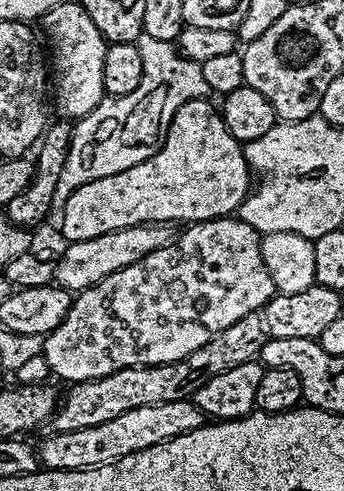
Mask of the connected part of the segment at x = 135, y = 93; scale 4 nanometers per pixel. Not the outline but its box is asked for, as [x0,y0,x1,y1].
[67,68,179,182]

